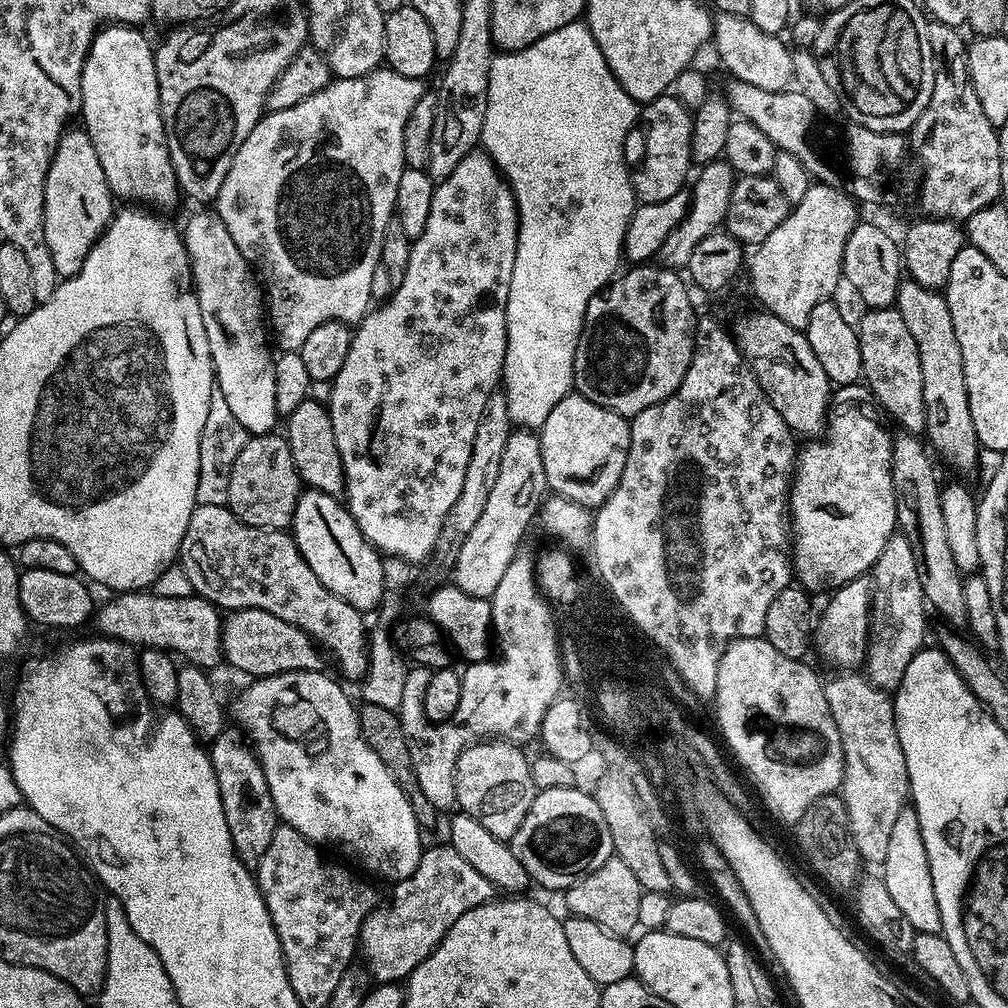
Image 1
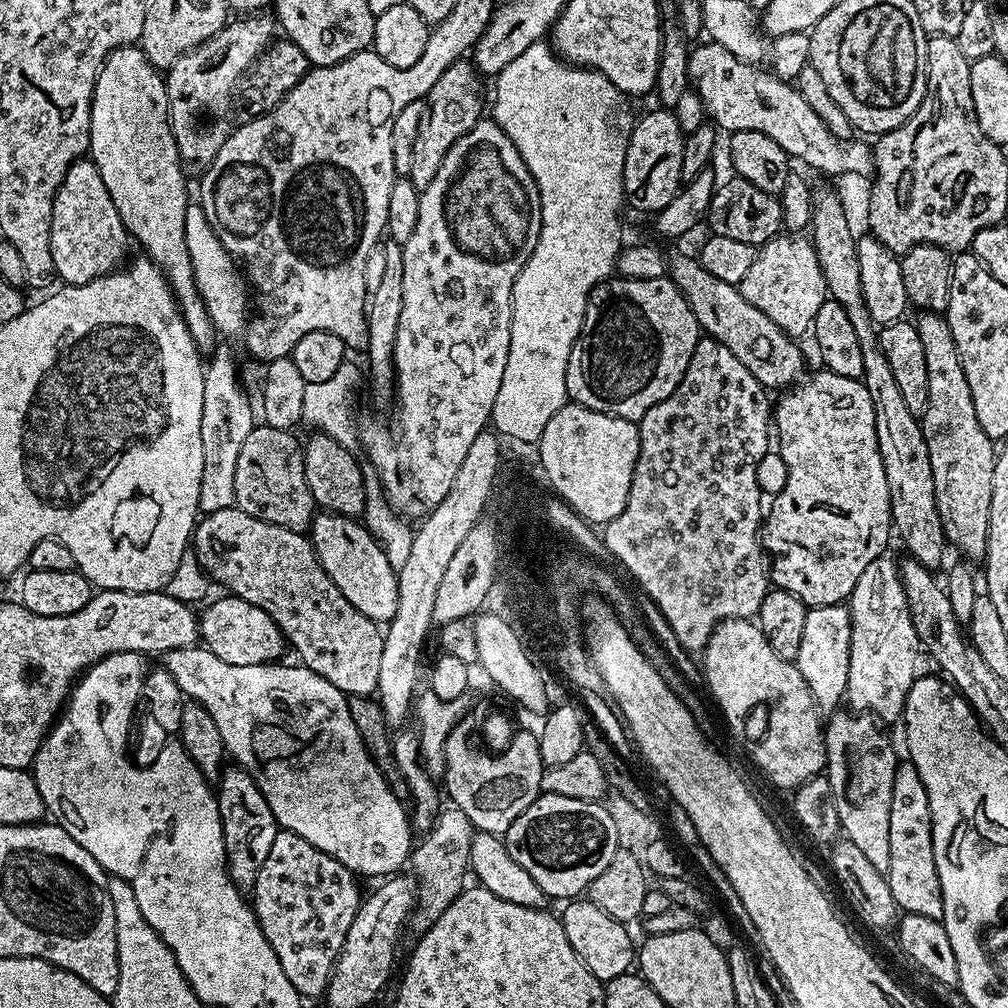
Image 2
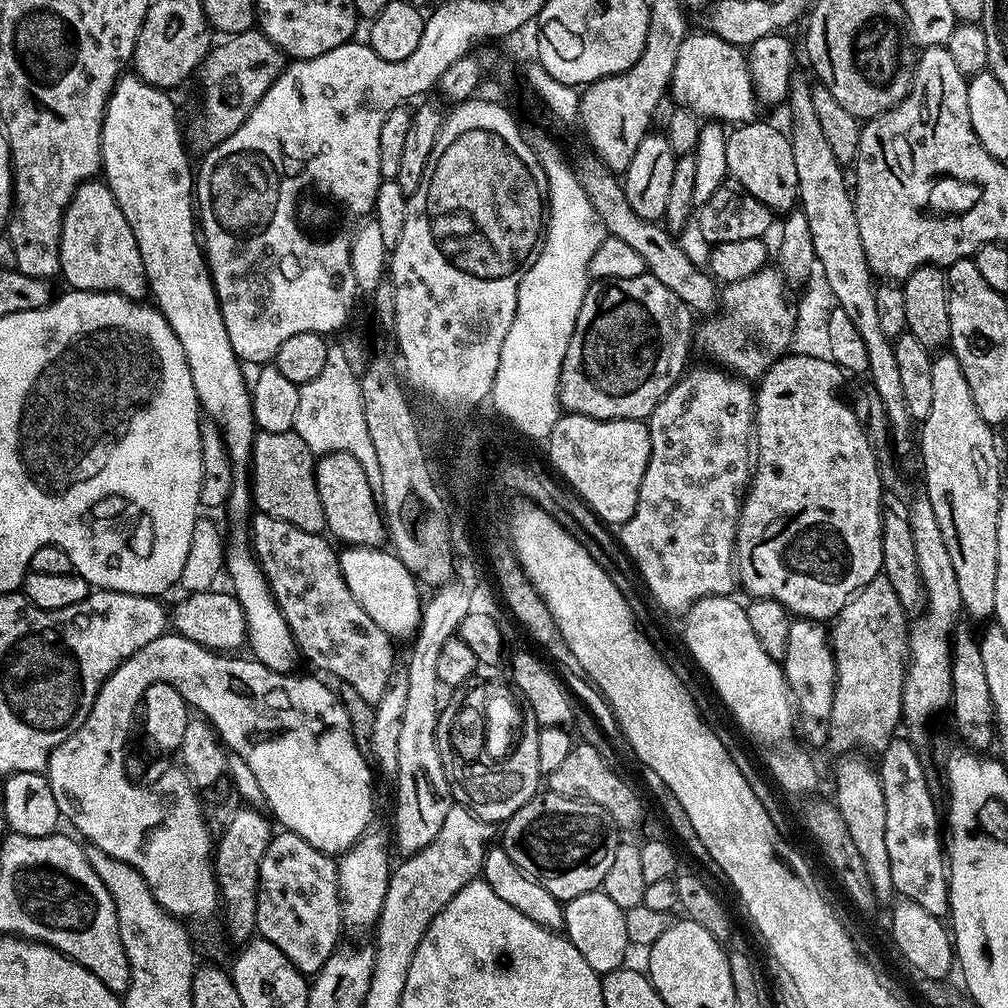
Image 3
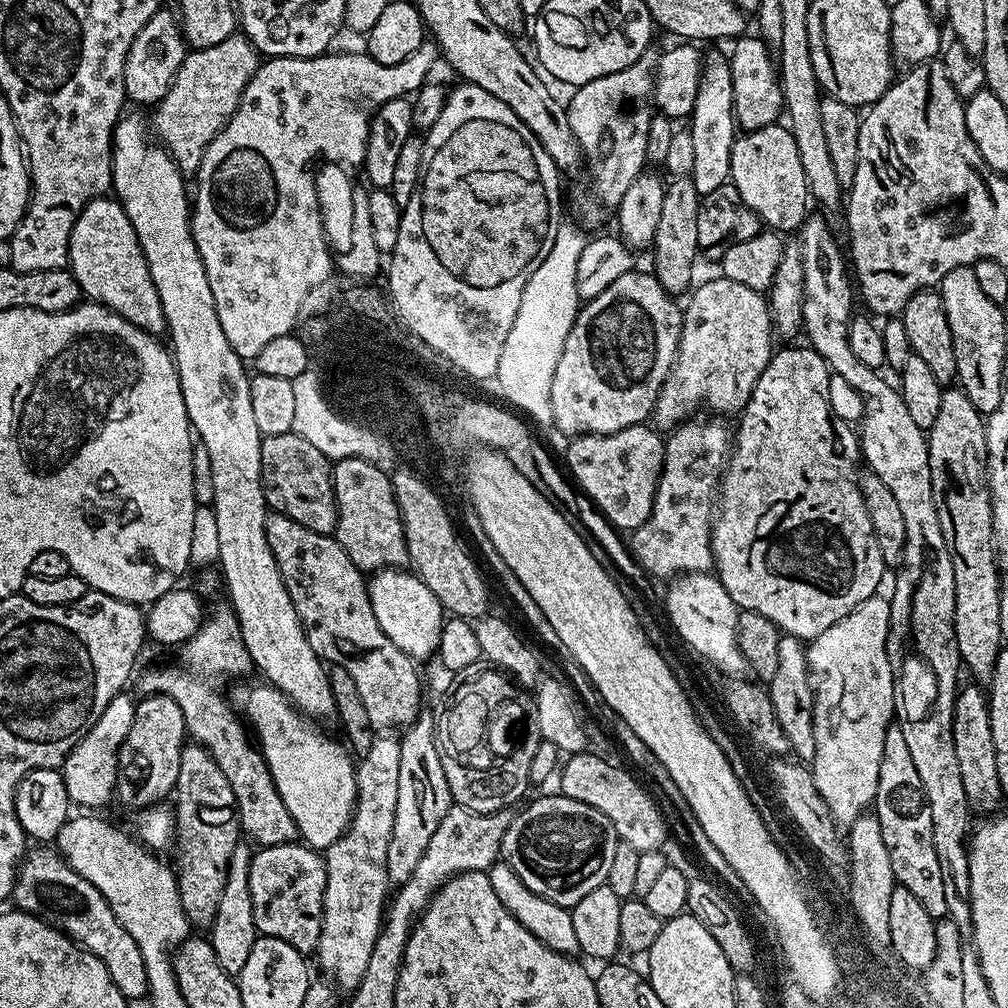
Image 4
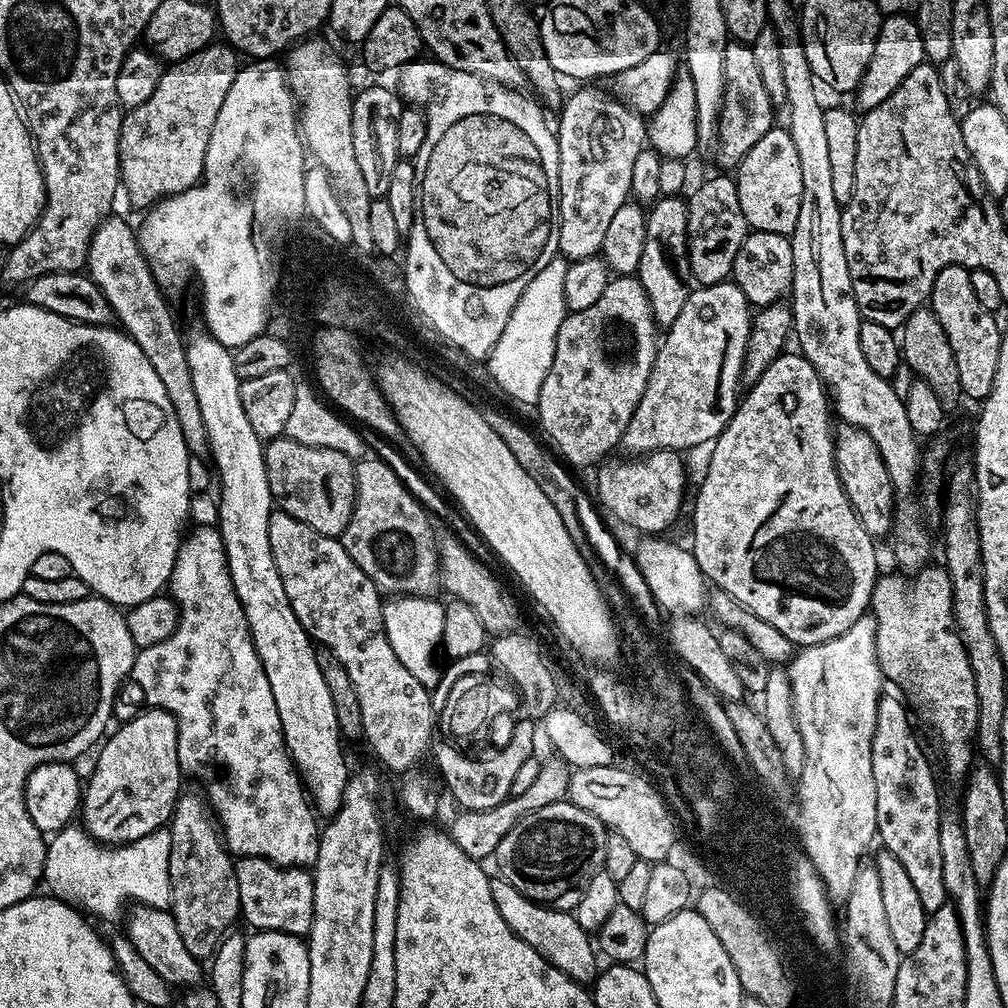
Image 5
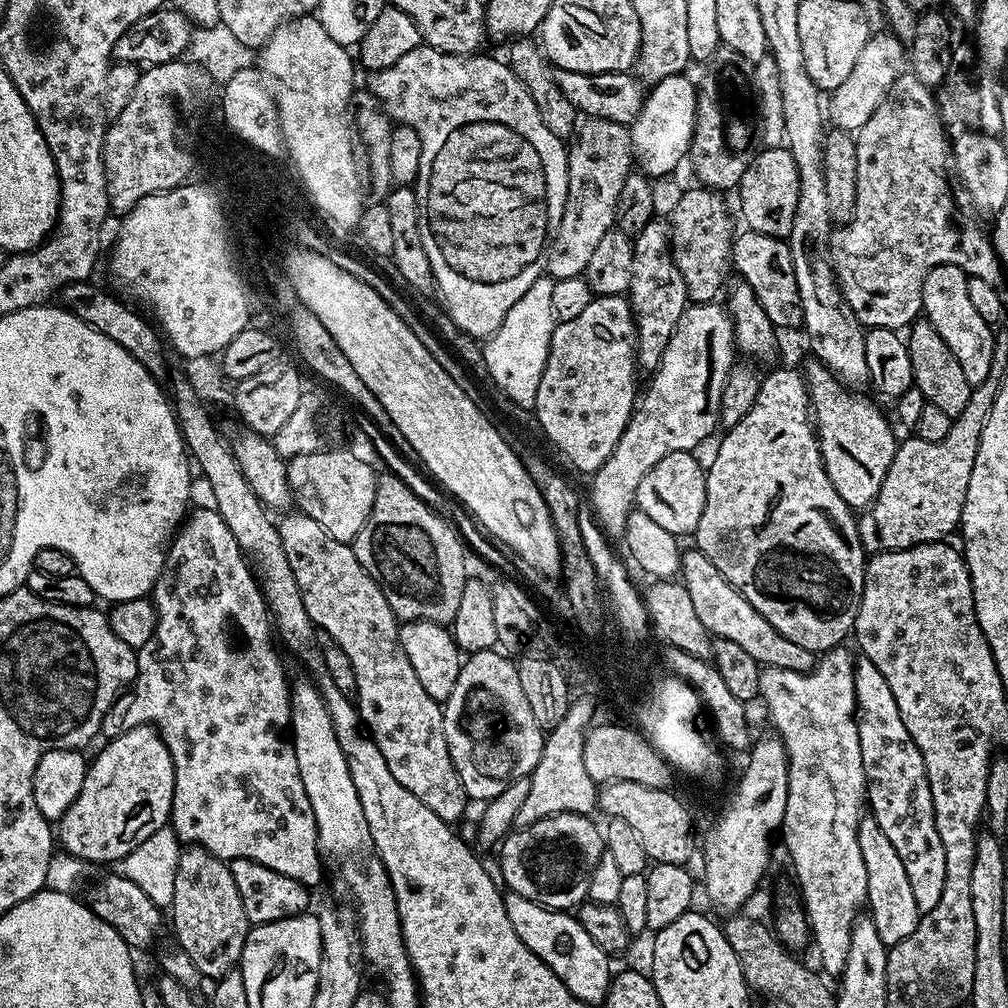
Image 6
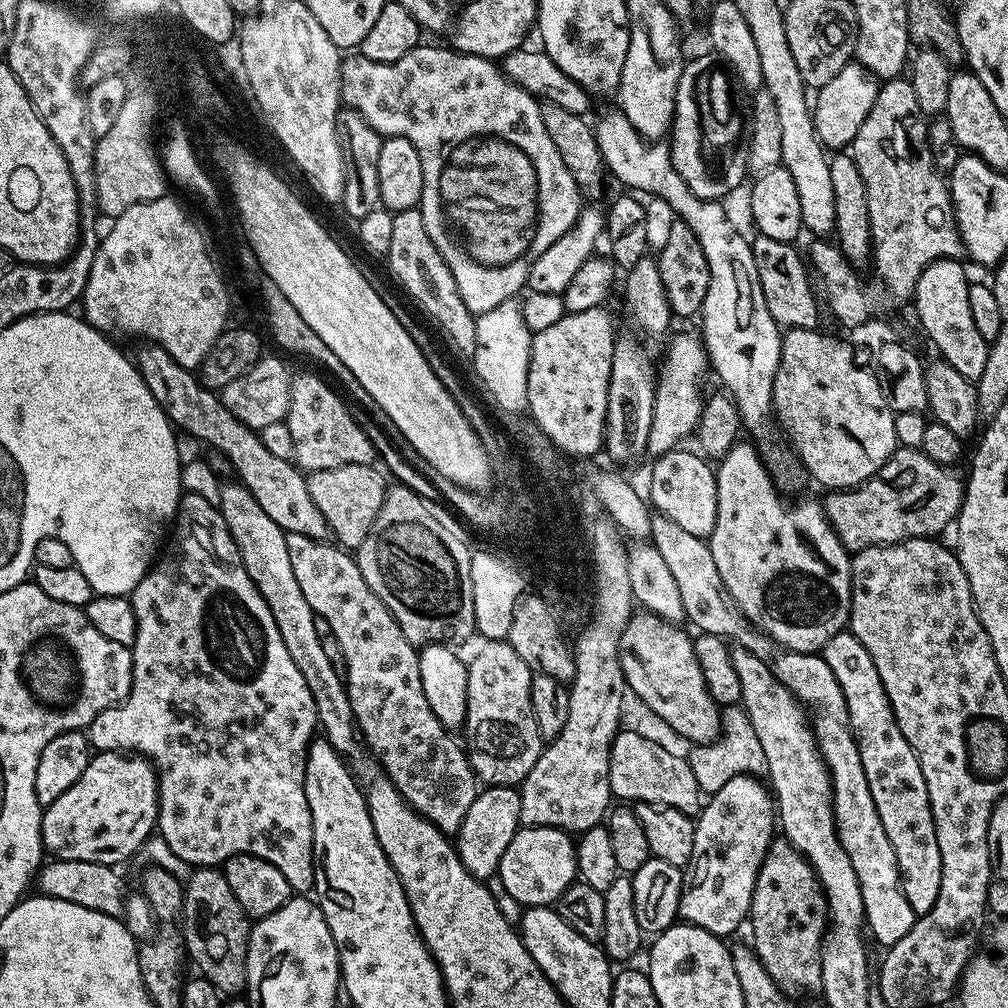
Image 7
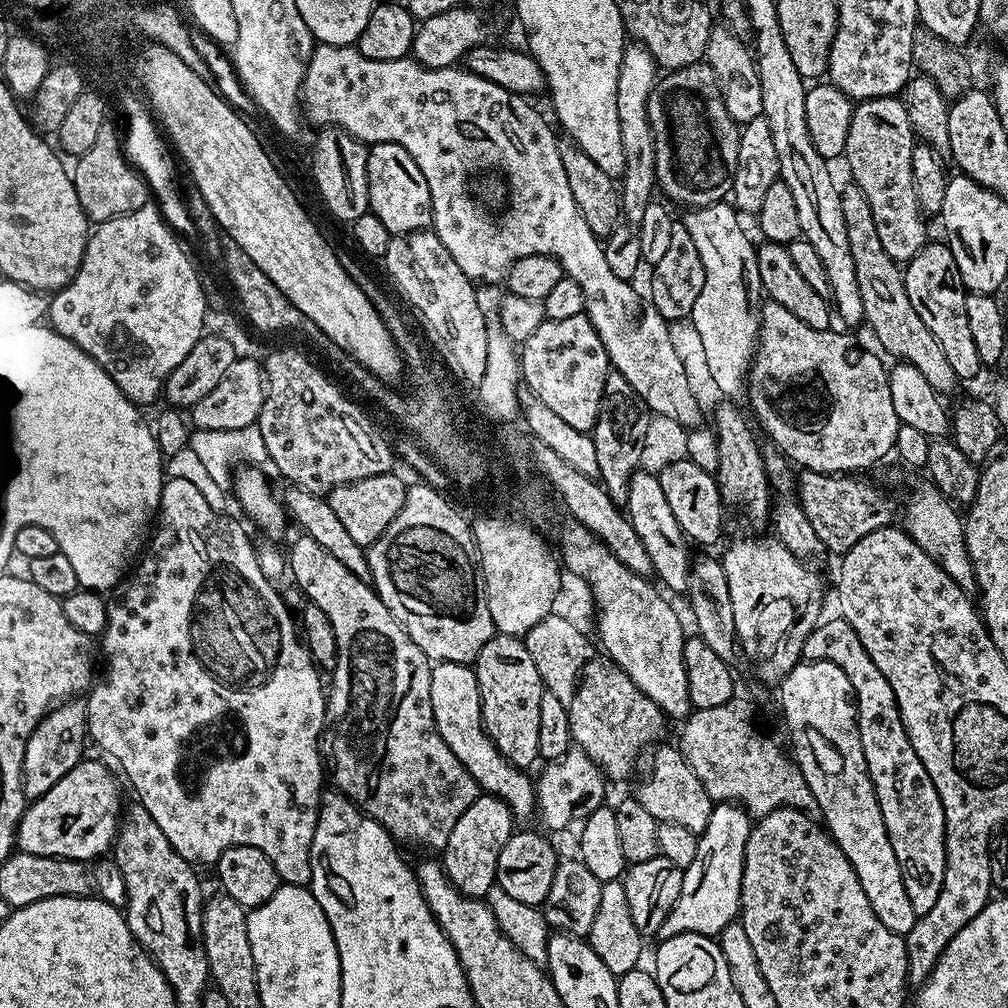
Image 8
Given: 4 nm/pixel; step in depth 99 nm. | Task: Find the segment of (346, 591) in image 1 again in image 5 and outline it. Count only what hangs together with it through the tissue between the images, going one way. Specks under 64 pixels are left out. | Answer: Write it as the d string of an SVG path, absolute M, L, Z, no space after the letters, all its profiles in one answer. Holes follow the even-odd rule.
M399 596L389 599L384 606L384 629L398 662L422 682L422 686L432 690L439 683L442 664L436 661L436 652L441 651L442 622L444 621L444 604L439 599L425 596Z

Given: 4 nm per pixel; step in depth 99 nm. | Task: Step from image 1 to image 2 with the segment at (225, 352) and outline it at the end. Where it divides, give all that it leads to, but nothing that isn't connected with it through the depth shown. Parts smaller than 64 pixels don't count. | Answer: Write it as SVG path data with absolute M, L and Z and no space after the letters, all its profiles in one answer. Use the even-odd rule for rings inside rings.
M199 202L189 203L186 210L186 248L190 250L190 264L194 266L195 282L202 302L210 314L210 322L221 337L239 337L250 319L250 285L237 257L231 256L218 238L218 234L214 234L214 226L210 226L210 218L206 218L204 205Z

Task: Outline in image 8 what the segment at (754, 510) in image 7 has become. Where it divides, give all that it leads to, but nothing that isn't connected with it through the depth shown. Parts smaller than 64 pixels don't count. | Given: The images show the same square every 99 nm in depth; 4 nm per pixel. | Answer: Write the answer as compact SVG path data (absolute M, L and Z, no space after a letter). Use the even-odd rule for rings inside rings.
M775 535L748 536L745 540L736 540L722 555L726 572L726 586L730 586L730 603L734 606L734 630L739 651L748 655L752 664L760 667L760 672L768 676L772 686L790 672L792 667L801 663L804 643L810 638L816 625L821 623L820 611L824 608L824 580L808 569L809 565L799 560Z

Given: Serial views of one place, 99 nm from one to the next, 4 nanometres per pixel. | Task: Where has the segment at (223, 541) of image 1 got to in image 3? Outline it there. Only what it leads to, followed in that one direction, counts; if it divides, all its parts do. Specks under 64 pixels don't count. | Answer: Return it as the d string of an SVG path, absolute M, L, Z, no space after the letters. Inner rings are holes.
M256 512L250 520L252 550L282 610L282 618L290 626L301 657L337 676L340 684L354 686L366 702L376 705L382 694L386 694L394 675L394 640L362 610L343 580L337 549L332 549L324 538L319 532L298 530L298 526L270 518L264 512Z

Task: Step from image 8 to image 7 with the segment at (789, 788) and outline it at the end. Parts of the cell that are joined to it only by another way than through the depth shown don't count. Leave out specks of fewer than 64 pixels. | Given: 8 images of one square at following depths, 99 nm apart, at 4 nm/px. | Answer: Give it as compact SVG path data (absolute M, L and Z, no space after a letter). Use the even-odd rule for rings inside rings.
M727 705L721 711L721 731L712 742L695 745L687 753L688 765L698 781L701 793L712 795L721 789L732 777L741 775L761 775L766 769L762 742L749 722L749 716L741 705Z

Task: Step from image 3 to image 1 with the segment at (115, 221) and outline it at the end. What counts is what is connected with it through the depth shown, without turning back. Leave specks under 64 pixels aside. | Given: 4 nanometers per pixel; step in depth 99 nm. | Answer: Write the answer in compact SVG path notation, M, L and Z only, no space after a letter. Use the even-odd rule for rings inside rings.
M84 130L72 131L61 135L44 187L46 246L50 246L54 270L60 278L78 274L86 254L94 247L114 215L114 197L108 189L106 174L102 174L102 162L98 162L98 154L88 133Z

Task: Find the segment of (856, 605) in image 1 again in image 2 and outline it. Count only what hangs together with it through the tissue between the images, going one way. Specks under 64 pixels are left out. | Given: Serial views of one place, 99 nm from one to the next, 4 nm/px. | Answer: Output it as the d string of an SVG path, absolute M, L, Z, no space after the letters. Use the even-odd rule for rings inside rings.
M847 603L809 608L795 665L821 713L831 714L845 703L850 678L850 614Z

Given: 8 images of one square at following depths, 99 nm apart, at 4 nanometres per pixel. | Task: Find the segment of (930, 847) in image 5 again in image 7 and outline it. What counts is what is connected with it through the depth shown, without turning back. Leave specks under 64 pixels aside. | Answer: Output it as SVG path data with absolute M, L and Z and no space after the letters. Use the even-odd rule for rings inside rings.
M845 630L834 634L834 638L826 642L822 655L826 666L834 670L834 678L838 678L842 686L844 701L848 703L849 709L854 710L854 735L858 754L862 758L862 770L870 786L870 798L874 798L882 830L886 830L886 838L890 838L890 846L894 846L894 854L900 867L900 885L906 894L906 902L910 902L916 915L921 916L926 914L926 910L930 910L930 906L934 906L934 898L938 898L938 886L942 886L942 854L938 854L938 838L934 834L930 794L926 790L926 778L922 778L922 766L918 766L918 758L910 742L906 742L902 730L898 730L890 698L882 686L882 678L878 678L878 666L874 666L874 658L866 654L866 646L858 642L853 632Z

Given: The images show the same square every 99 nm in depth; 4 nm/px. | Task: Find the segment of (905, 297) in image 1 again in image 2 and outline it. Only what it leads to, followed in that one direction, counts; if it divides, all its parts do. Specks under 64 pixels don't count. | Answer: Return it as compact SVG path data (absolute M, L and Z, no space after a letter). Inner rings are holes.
M920 312L917 317L914 323L922 350L926 350L926 375L930 381L922 423L926 446L930 450L930 470L934 470L938 514L942 518L947 543L956 544L957 550L964 555L961 557L980 562L988 545L990 498L994 494L998 448L986 430L978 426L974 398L970 398L970 382L966 382L966 370L962 370L947 315Z

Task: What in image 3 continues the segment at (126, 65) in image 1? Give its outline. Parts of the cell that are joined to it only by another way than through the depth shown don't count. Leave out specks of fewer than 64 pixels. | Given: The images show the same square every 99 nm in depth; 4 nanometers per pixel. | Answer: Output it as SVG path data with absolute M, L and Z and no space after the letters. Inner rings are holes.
M125 74L117 80L114 90L108 96L108 104L104 108L100 147L102 179L114 194L122 214L126 214L126 222L130 222L130 230L134 230L134 238L142 254L142 266L146 270L151 299L166 318L166 322L170 322L170 330L178 334L178 342L182 342L182 350L190 366L190 378L194 378L194 390L196 397L200 399L203 415L211 418L220 427L232 463L232 489L226 505L228 520L232 523L232 533L228 532L226 536L223 567L226 569L226 576L228 574L232 579L230 591L244 611L248 627L247 647L249 649L252 647L251 655L262 666L269 667L275 672L292 672L296 660L301 659L300 649L296 647L294 638L290 634L290 626L282 618L282 610L266 582L264 571L260 569L260 563L256 560L256 553L253 552L250 543L248 523L254 508L250 465L252 440L258 431L256 420L252 417L252 393L249 381L247 379L244 381L245 369L241 361L236 359L234 350L230 346L230 334L226 334L226 322L222 318L220 303L212 285L212 276L208 273L208 262L201 237L198 235L198 220L194 215L194 164L188 161L190 152L186 147L182 128L180 132L180 124L176 121L176 108L168 96L171 95L165 89L150 86L138 79L135 74Z

